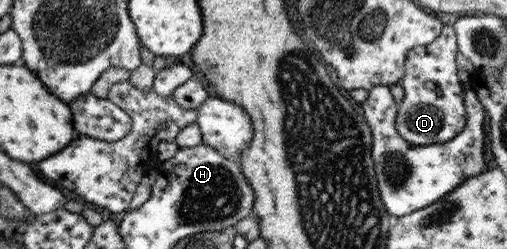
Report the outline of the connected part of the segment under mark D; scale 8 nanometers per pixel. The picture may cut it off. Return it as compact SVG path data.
M444 26L446 34L441 34L430 44L411 48L406 57L405 73L399 82L404 89L404 98L397 103L395 126L400 137L412 144L426 146L448 142L465 128L464 95L468 86L458 78L457 38L448 30L450 28Z

